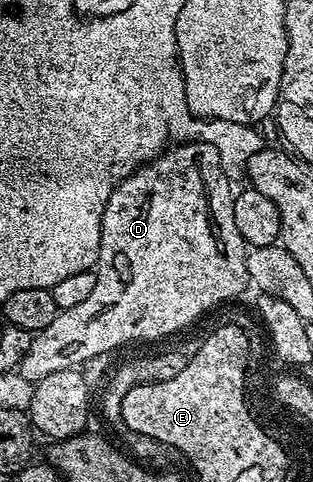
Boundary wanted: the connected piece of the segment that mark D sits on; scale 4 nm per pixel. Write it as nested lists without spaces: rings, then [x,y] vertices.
[[[195,142],[181,143],[164,150],[162,155],[152,159],[150,163],[139,167],[129,177],[125,177],[113,189],[109,201],[105,205],[105,213],[101,217],[101,249],[99,250],[99,262],[95,271],[95,284],[93,293],[81,301],[81,305],[73,305],[73,309],[60,311],[57,317],[53,317],[50,325],[45,325],[32,338],[29,345],[29,353],[25,353],[21,372],[27,380],[38,381],[49,377],[53,373],[61,373],[65,369],[74,367],[82,368],[82,363],[87,363],[90,359],[95,359],[98,355],[107,355],[114,347],[123,347],[126,343],[135,343],[138,339],[163,339],[166,335],[171,335],[174,331],[179,331],[182,327],[190,325],[194,319],[202,317],[206,311],[214,309],[218,303],[227,303],[230,299],[235,299],[246,287],[249,287],[247,278],[247,252],[249,249],[227,249],[229,243],[223,241],[219,233],[219,225],[213,215],[211,207],[211,191],[207,191],[207,183],[203,179],[203,171],[199,165],[199,153],[195,153]]]

